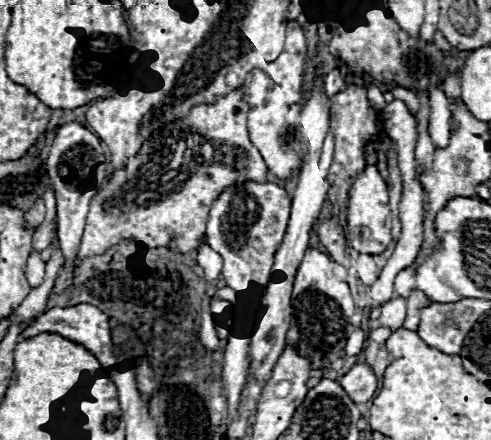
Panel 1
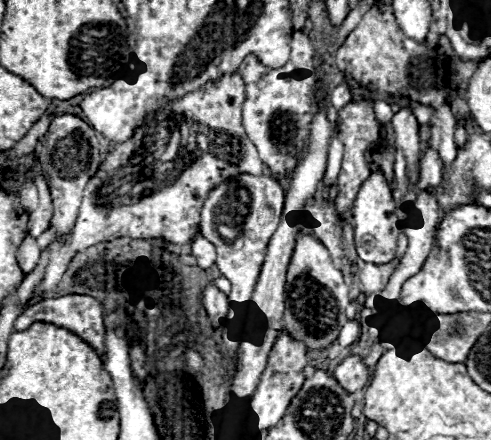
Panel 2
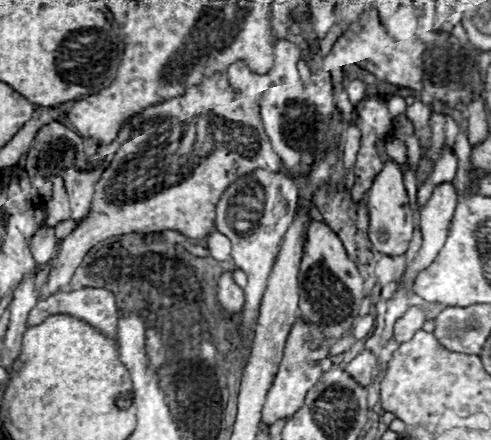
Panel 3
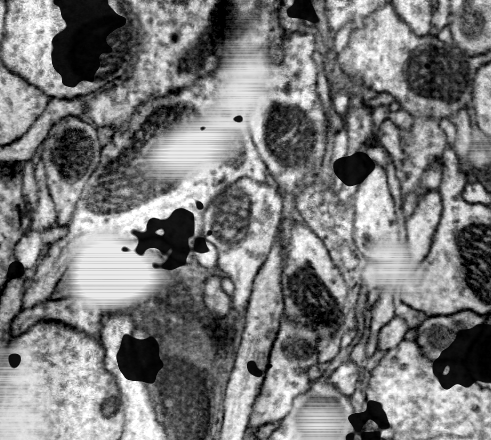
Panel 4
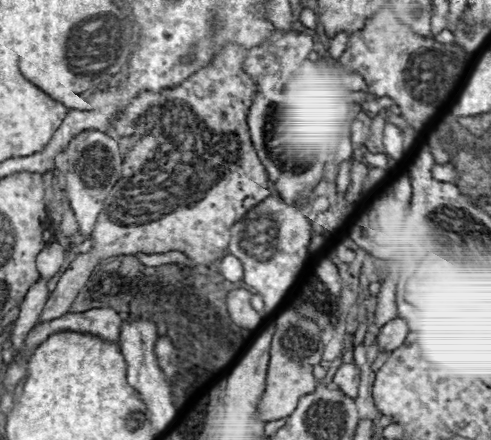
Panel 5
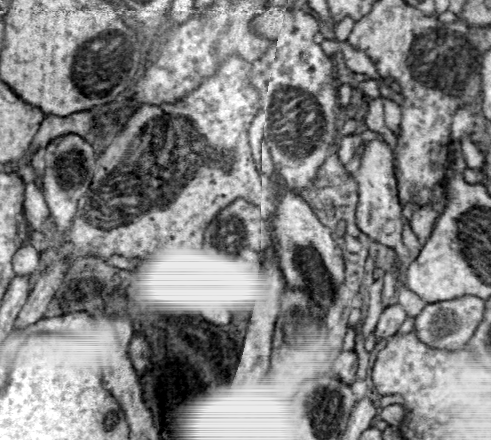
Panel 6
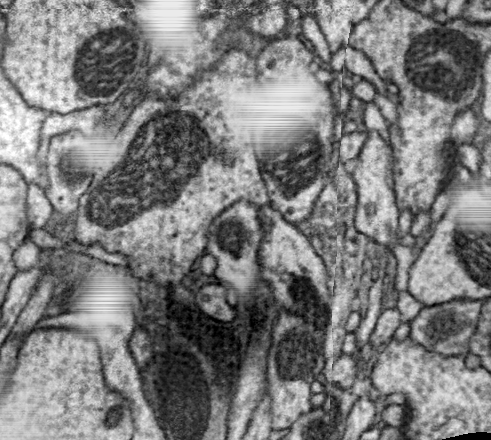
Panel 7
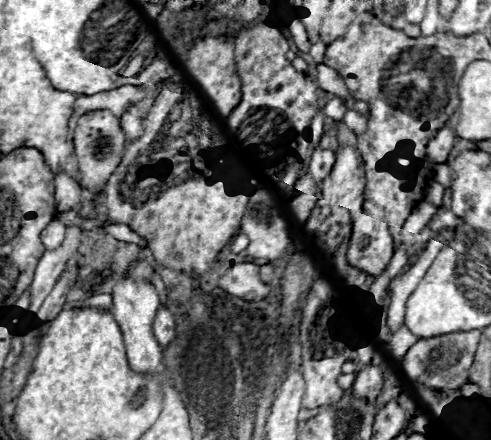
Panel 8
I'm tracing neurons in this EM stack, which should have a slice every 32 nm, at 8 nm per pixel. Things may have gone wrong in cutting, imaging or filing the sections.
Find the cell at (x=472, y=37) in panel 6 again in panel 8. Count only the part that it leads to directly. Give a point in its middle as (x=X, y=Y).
(x=411, y=84)

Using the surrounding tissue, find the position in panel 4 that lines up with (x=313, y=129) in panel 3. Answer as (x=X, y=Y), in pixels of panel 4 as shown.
(x=298, y=136)

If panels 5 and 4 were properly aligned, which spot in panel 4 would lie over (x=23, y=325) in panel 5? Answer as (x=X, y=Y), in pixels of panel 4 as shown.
(x=4, y=314)

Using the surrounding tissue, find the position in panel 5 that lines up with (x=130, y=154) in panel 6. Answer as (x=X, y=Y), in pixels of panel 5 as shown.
(x=156, y=152)

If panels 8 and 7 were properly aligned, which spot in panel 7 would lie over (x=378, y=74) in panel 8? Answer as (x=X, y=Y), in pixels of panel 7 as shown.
(x=405, y=56)

